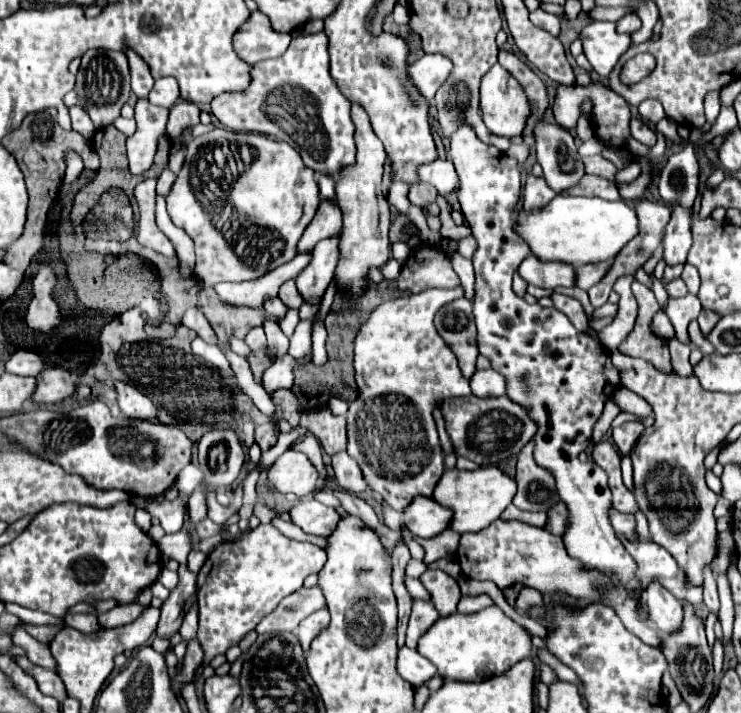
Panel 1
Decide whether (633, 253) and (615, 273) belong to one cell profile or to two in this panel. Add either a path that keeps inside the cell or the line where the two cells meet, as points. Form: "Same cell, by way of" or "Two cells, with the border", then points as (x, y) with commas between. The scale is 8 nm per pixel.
Same cell, by way of (621, 259)

